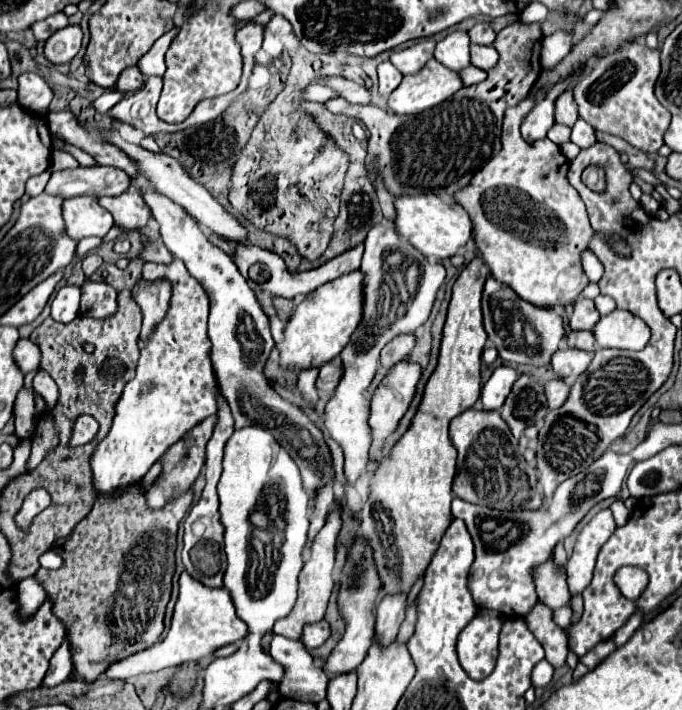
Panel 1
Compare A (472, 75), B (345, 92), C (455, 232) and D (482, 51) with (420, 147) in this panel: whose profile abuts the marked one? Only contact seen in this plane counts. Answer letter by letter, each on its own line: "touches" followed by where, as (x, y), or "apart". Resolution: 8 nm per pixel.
A: touches (477, 82)
B: touches (352, 102)
C: touches (425, 192)
D: touches (497, 59)

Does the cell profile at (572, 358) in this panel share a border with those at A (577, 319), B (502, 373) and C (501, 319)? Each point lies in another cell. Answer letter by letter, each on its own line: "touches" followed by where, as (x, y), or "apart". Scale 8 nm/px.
A: apart
B: apart
C: touches (553, 355)

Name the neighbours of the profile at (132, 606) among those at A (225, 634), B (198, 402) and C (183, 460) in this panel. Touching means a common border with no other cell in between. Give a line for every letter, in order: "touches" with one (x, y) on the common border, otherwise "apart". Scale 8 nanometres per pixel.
A: touches (129, 655)
B: touches (119, 490)
C: touches (166, 502)

